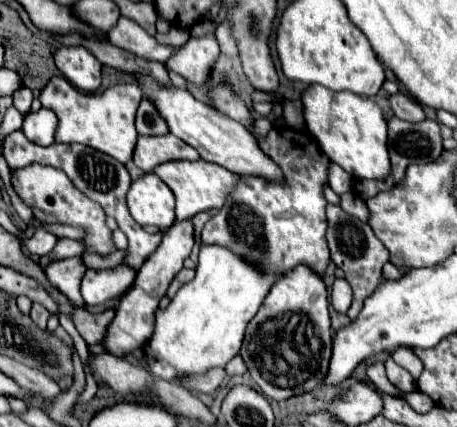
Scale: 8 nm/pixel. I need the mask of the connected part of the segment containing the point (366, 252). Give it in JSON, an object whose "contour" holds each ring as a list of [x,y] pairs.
{"contour":[[[328,204],[326,216],[328,216],[326,240],[328,240],[330,252],[332,252],[332,262],[344,270],[346,280],[350,282],[350,286],[354,290],[354,300],[352,300],[352,306],[348,310],[348,318],[354,320],[362,308],[364,298],[370,296],[382,280],[382,266],[388,262],[388,250],[376,238],[374,230],[368,222],[362,222],[360,218],[354,218],[354,216],[348,216],[340,206]]]}

